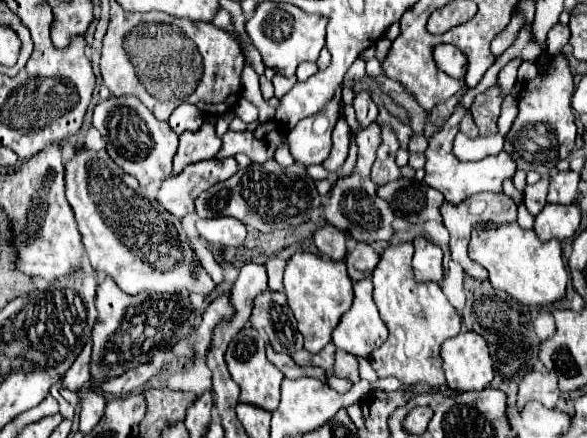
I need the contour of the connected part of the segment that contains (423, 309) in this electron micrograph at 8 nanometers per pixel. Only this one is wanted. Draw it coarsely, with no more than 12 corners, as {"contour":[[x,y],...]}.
{"contour":[[413,243],[389,245],[373,299],[389,329],[379,377],[445,385],[441,345],[461,317],[413,279]]}

